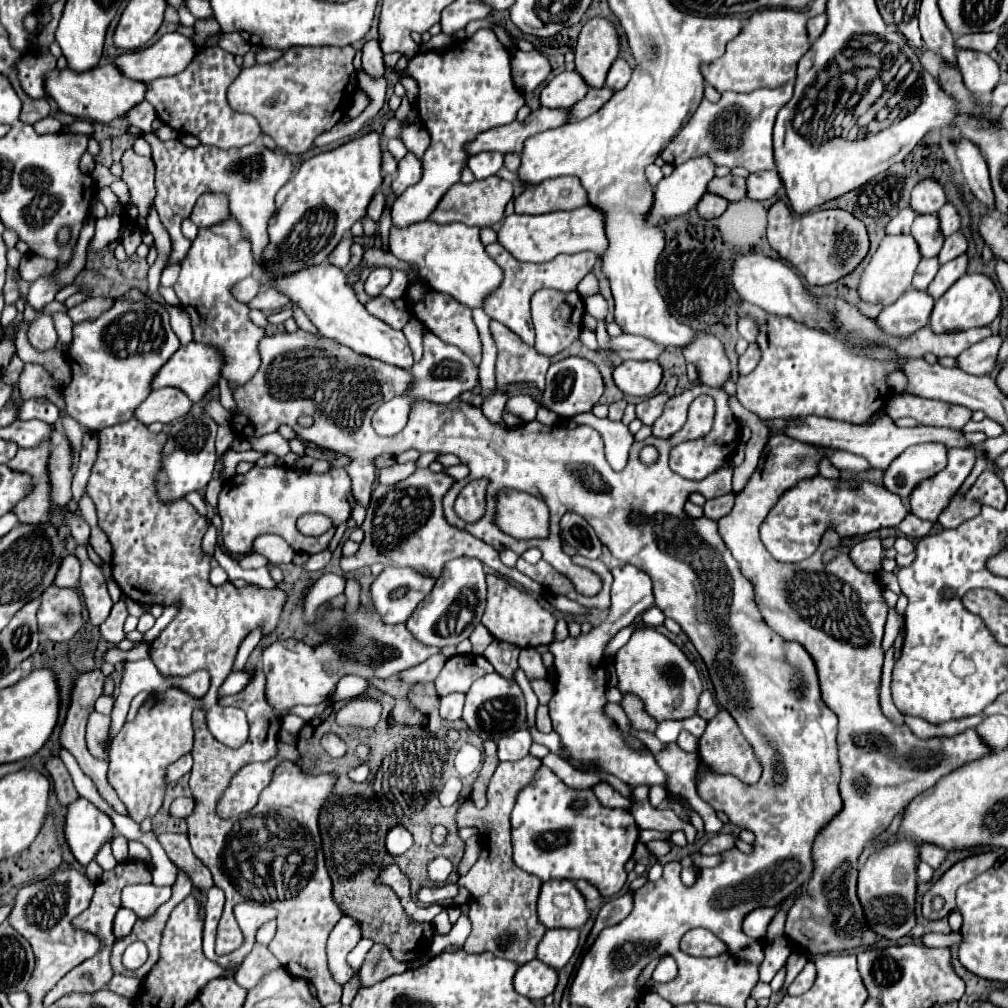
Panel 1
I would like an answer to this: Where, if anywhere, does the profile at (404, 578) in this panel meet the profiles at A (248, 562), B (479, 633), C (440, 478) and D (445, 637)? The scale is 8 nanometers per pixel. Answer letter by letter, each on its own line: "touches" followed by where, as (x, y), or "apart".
A: apart
B: apart
C: touches (413, 568)
D: touches (421, 601)

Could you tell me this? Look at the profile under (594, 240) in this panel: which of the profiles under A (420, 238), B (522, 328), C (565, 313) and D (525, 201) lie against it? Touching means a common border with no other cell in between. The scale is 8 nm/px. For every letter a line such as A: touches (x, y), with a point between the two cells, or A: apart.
A: touches (480, 238)
B: touches (543, 261)
C: apart
D: touches (550, 212)

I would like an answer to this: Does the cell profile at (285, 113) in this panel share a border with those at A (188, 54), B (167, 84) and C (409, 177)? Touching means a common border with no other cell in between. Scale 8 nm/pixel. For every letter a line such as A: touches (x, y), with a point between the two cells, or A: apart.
A: apart
B: touches (239, 111)
C: apart

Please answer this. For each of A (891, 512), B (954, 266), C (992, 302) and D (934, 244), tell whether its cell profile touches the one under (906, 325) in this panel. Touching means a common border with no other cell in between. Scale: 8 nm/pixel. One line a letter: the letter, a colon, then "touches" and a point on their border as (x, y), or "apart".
A: apart
B: touches (930, 295)
C: touches (930, 312)
D: apart

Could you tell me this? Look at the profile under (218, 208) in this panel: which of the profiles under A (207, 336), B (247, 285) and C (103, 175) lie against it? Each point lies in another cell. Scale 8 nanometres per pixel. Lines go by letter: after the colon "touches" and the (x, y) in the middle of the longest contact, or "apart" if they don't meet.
A: touches (214, 224)
B: apart
C: apart

